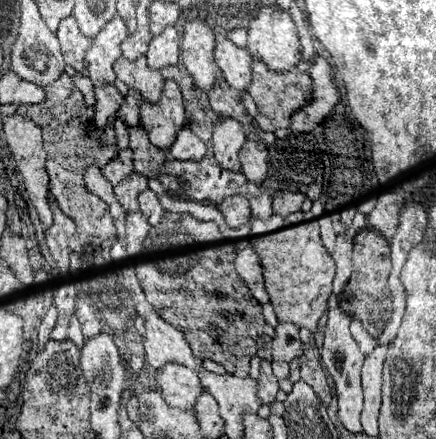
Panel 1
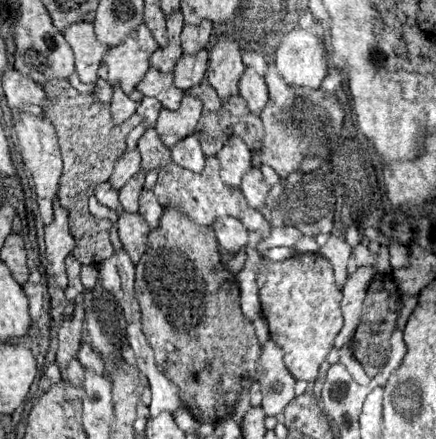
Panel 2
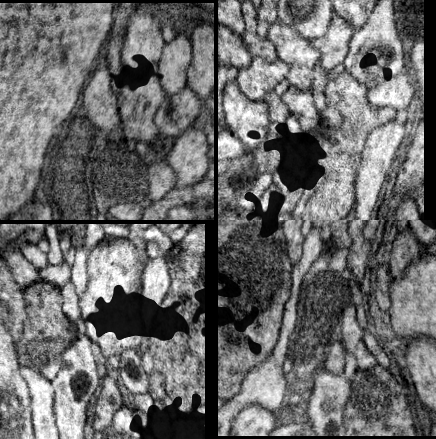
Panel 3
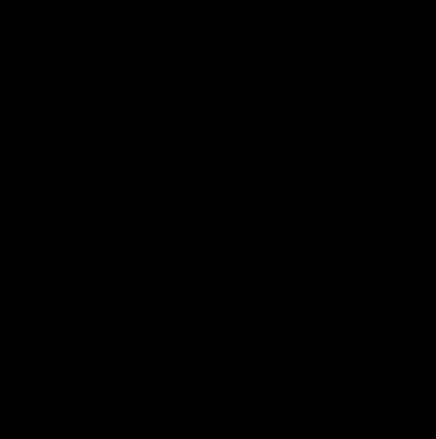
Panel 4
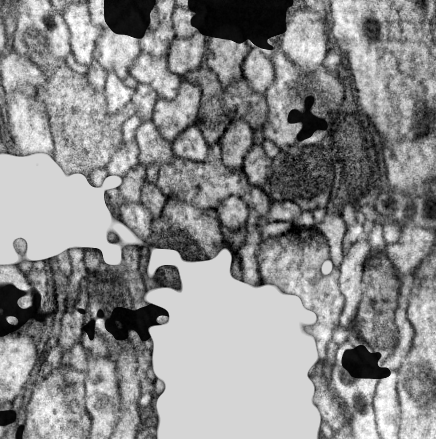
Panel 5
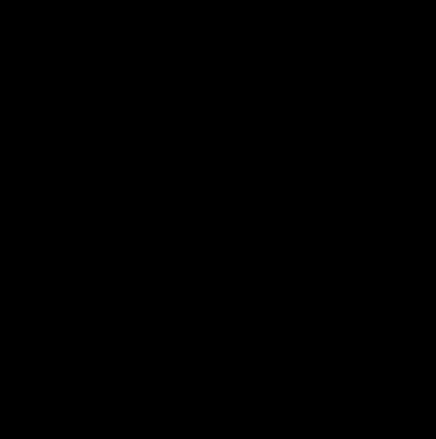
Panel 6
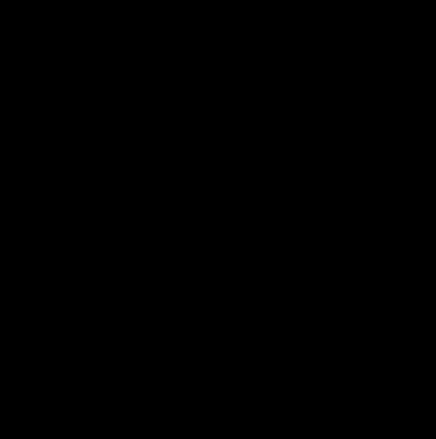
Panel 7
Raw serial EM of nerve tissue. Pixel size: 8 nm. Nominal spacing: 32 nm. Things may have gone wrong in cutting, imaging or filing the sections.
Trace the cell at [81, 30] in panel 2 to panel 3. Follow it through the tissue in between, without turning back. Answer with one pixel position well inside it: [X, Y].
[333, 46]

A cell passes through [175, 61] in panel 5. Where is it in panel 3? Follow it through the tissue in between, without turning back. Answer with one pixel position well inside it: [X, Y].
[228, 47]

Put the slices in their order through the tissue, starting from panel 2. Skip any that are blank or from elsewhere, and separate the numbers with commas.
2, 5, 1, 3

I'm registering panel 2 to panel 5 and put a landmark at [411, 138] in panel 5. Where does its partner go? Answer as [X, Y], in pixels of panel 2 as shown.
[410, 159]

